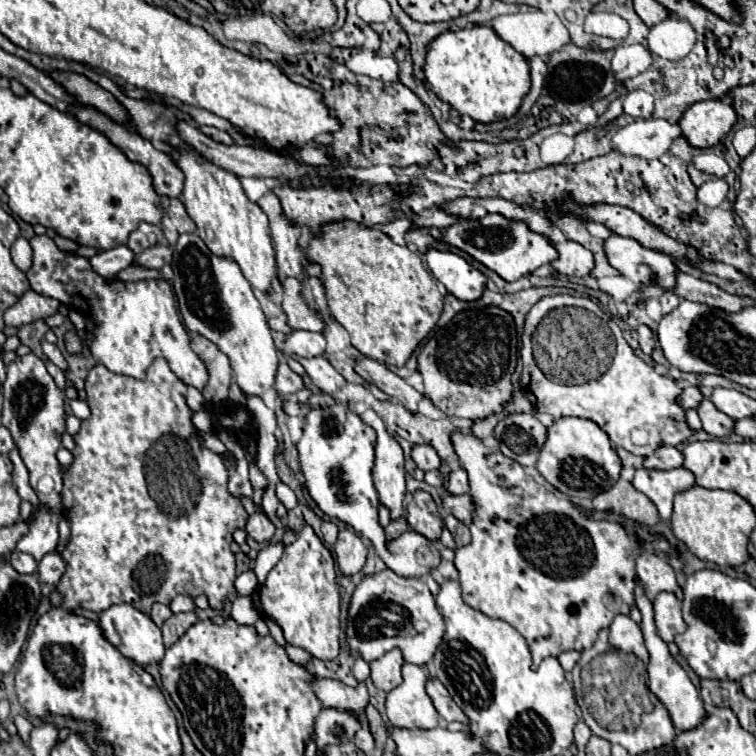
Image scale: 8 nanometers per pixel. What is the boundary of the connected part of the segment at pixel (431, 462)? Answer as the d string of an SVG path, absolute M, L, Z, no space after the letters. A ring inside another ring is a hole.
M412 445L412 459L422 471L432 471L440 467L440 457L432 445Z

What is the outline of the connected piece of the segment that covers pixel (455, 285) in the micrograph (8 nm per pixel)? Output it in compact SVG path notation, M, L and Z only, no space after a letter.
M428 249L424 257L432 277L440 281L448 289L448 293L456 295L462 301L474 301L482 295L486 277L478 269L468 265L462 257L438 249Z

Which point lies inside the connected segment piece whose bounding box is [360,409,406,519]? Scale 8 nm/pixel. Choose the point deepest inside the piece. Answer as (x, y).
(388, 473)

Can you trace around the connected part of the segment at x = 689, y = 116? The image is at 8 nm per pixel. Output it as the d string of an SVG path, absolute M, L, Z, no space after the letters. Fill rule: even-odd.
M720 99L698 101L690 105L678 121L682 137L696 149L716 145L732 129L734 123L736 113L732 111L732 105L726 105Z

